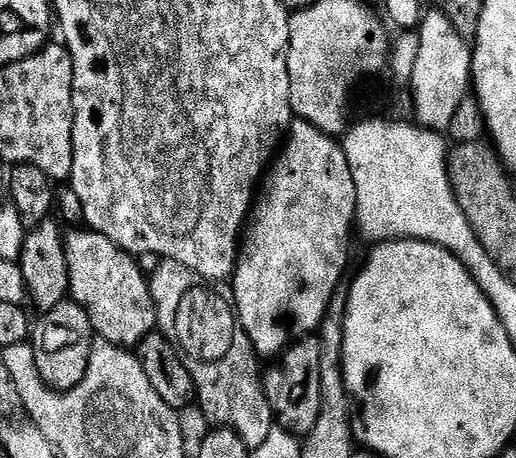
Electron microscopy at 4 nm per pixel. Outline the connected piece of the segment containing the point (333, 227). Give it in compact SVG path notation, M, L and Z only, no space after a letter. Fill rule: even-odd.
M301 119L291 121L288 136L285 138L280 152L273 158L272 164L269 166L268 172L261 182L260 192L257 194L256 204L252 209L252 220L249 222L248 228L240 241L238 264L234 267L232 278L232 300L236 306L238 322L244 327L254 352L258 354L259 358L277 358L285 353L294 342L317 334L319 327L322 326L324 315L330 306L330 301L334 298L334 292L343 284L342 276L346 273L346 252L350 249L350 233L352 237L352 230L356 225L357 211L356 183L352 179L352 171L348 167L346 152L342 149L341 144L324 131L312 127L312 123Z

